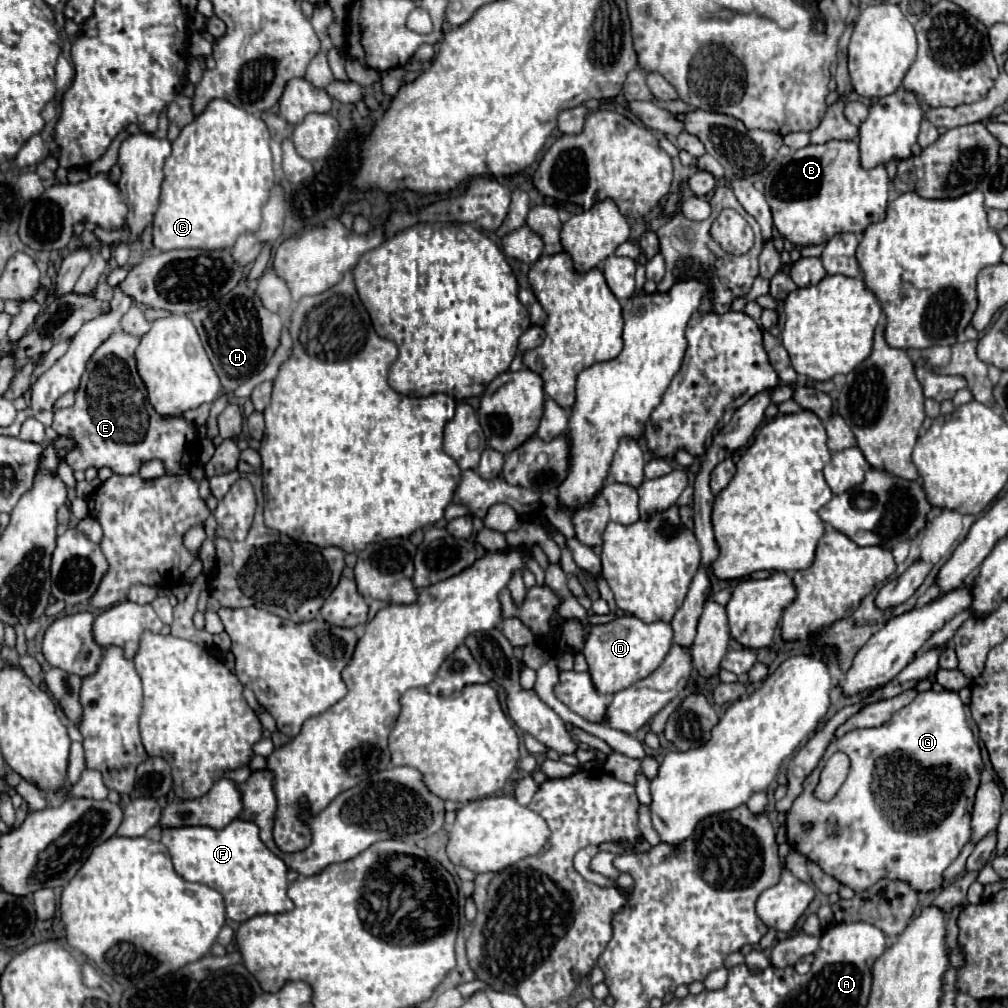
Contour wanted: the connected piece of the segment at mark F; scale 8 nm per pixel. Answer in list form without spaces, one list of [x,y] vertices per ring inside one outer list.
[[[234,819],[224,829],[212,829],[212,827],[172,827],[172,829],[168,829],[166,827],[166,829],[162,829],[160,841],[168,847],[176,873],[180,877],[184,877],[186,881],[194,881],[194,883],[204,883],[204,885],[220,891],[220,895],[224,895],[226,915],[232,921],[242,923],[242,921],[248,921],[262,913],[284,913],[284,911],[294,909],[294,903],[286,895],[288,867],[284,865],[284,861],[280,857],[276,857],[260,841],[256,823],[250,823],[244,819]]]

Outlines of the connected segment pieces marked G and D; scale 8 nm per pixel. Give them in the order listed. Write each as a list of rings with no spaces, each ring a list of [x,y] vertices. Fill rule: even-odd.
[[[956,691],[918,693],[910,705],[898,709],[884,725],[850,731],[828,745],[818,767],[804,779],[802,793],[794,799],[790,811],[786,813],[788,843],[806,859],[820,865],[820,869],[826,875],[834,877],[842,885],[852,887],[856,893],[866,891],[880,879],[906,881],[918,893],[934,891],[942,885],[942,871],[958,857],[962,847],[970,841],[970,813],[976,789],[980,785],[980,771],[982,771],[980,747],[966,723],[964,705],[958,693]],[[836,751],[842,751],[850,757],[850,773],[840,791],[830,801],[820,801],[814,797],[814,789],[820,781],[820,771],[824,763]],[[936,763],[944,763],[946,771],[930,771],[932,767],[936,767]],[[956,779],[962,781],[962,791],[956,795],[948,795],[948,785],[952,787]],[[806,821],[812,823],[810,831],[802,829]]]
[[[624,615],[604,625],[592,625],[586,635],[582,655],[590,665],[594,687],[600,693],[618,693],[634,685],[636,681],[648,677],[662,663],[670,647],[672,647],[670,623],[666,621],[644,623],[634,615]]]

